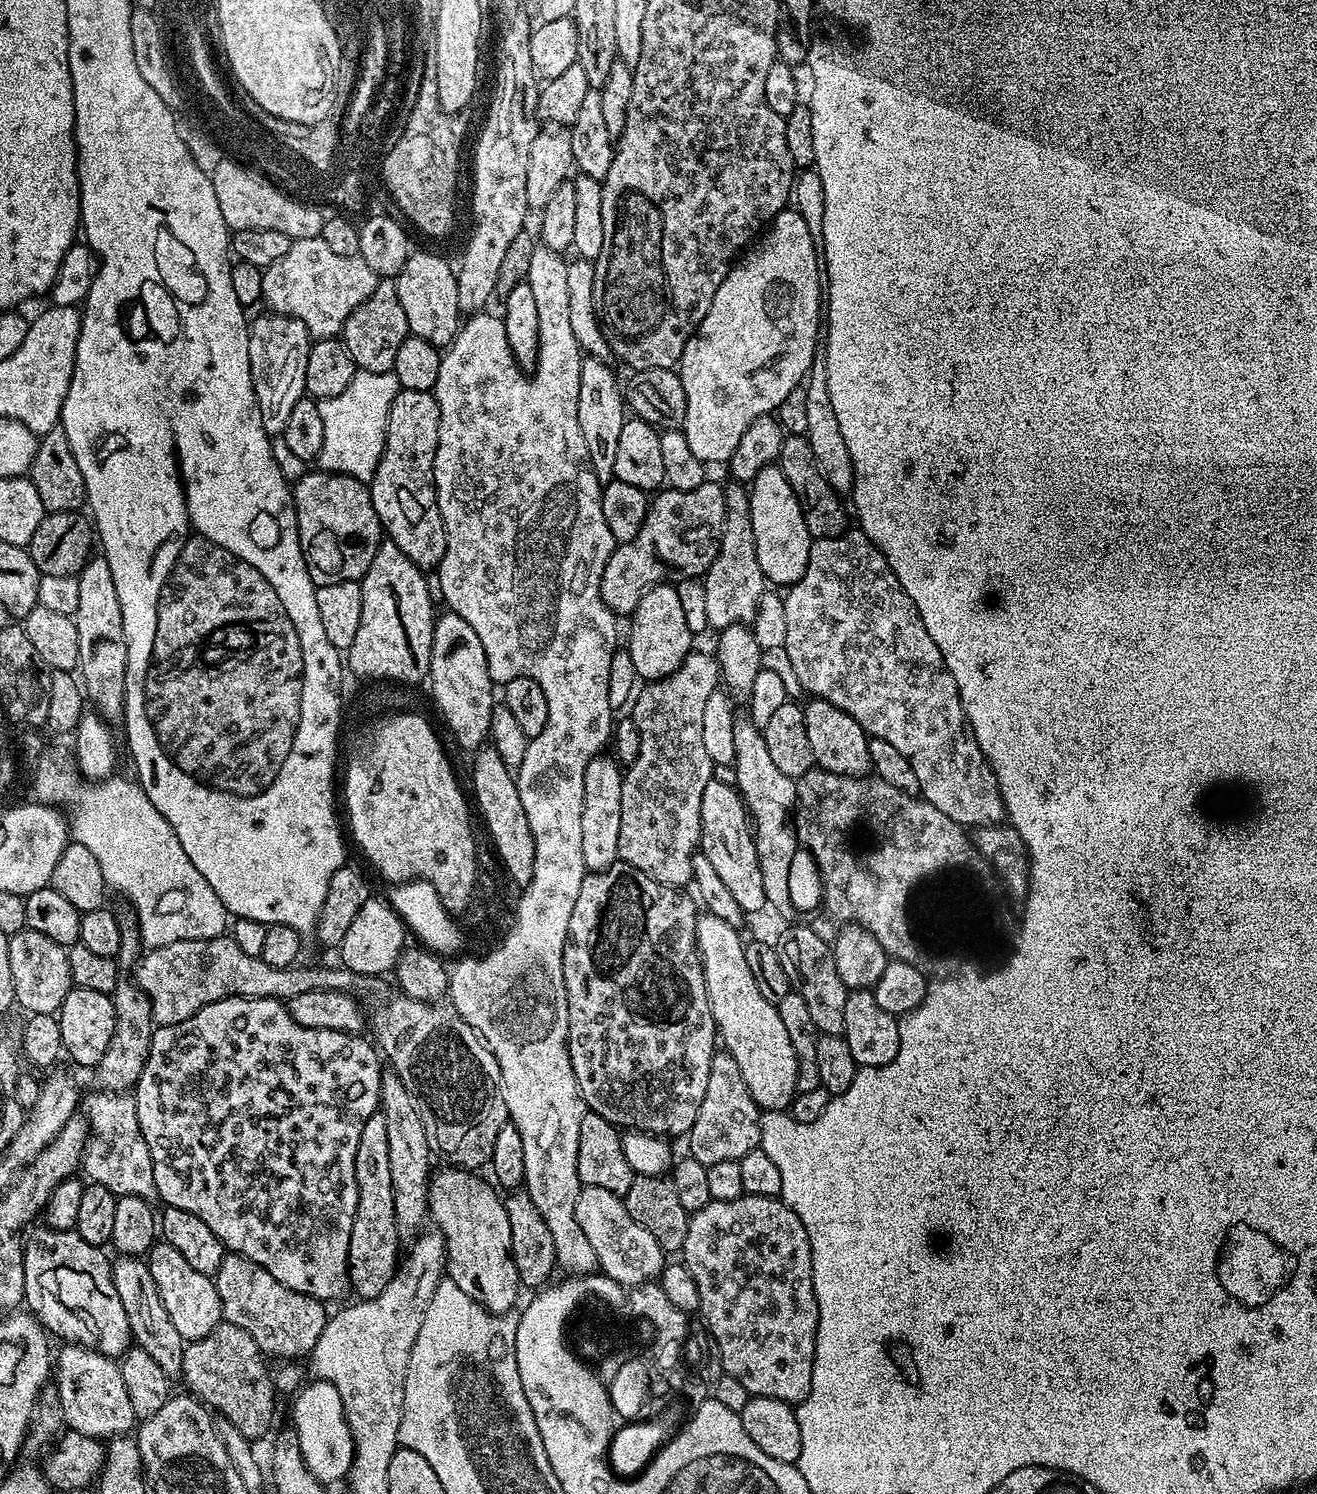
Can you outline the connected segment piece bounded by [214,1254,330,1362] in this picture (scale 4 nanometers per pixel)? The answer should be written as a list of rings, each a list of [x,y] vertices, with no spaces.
[[[228,1254],[222,1266],[218,1266],[214,1279],[224,1320],[242,1326],[242,1330],[258,1342],[265,1357],[281,1356],[281,1361],[292,1362],[300,1358],[296,1356],[307,1357],[314,1350],[318,1338],[322,1338],[329,1309],[324,1309],[327,1307],[319,1300],[298,1294],[298,1290],[290,1290],[290,1286],[282,1286],[282,1282],[278,1282],[278,1278],[274,1278],[274,1274],[270,1274],[270,1270],[261,1264],[245,1260],[243,1256]]]

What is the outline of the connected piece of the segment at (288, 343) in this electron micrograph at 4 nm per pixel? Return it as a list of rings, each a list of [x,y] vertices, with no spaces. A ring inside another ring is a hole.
[[[271,310],[265,313],[265,316],[253,319],[248,326],[250,374],[258,410],[262,414],[262,426],[268,431],[269,437],[274,437],[286,430],[294,402],[305,399],[306,358],[313,341],[309,337],[308,327],[298,318],[283,316]]]

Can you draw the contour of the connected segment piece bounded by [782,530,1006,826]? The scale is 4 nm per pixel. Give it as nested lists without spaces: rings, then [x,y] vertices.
[[[845,530],[841,536],[831,536],[821,540],[813,539],[806,574],[802,574],[800,581],[787,589],[784,596],[784,609],[786,610],[786,642],[782,652],[783,655],[788,655],[788,664],[792,667],[797,682],[809,692],[807,694],[809,697],[830,702],[834,706],[838,706],[838,710],[846,710],[846,714],[850,714],[850,718],[854,718],[854,722],[858,722],[864,727],[864,731],[871,737],[868,745],[872,759],[871,771],[875,775],[890,782],[890,786],[894,786],[902,792],[919,793],[923,799],[938,806],[938,810],[942,810],[942,814],[946,814],[946,818],[954,818],[954,822],[959,824],[983,826],[998,824],[1005,819],[1005,793],[998,786],[998,778],[992,772],[988,760],[982,754],[982,750],[974,738],[972,729],[968,726],[968,719],[962,710],[958,686],[954,682],[954,674],[950,674],[938,646],[934,646],[934,638],[930,638],[930,634],[918,614],[918,606],[914,606],[910,594],[906,594],[906,590],[902,590],[902,582],[898,582],[888,560],[876,549],[869,536],[859,530]]]

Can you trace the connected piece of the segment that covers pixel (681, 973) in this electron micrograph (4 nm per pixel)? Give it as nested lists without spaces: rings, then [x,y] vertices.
[[[617,862],[611,864],[605,872],[585,875],[582,890],[578,890],[578,902],[574,902],[574,914],[570,914],[568,941],[562,954],[562,978],[566,982],[566,1002],[568,1003],[570,1062],[574,1066],[574,1078],[578,1082],[578,1090],[580,1097],[584,1099],[585,1109],[594,1114],[602,1114],[606,1122],[615,1124],[621,1130],[648,1132],[652,1136],[661,1138],[687,1137],[694,1126],[694,1118],[698,1118],[698,1106],[702,1106],[702,1098],[706,1098],[706,1081],[710,1078],[710,1062],[712,1055],[718,1050],[718,1029],[706,994],[700,952],[696,949],[698,904],[691,895],[689,896],[679,887],[658,882],[634,866]]]

